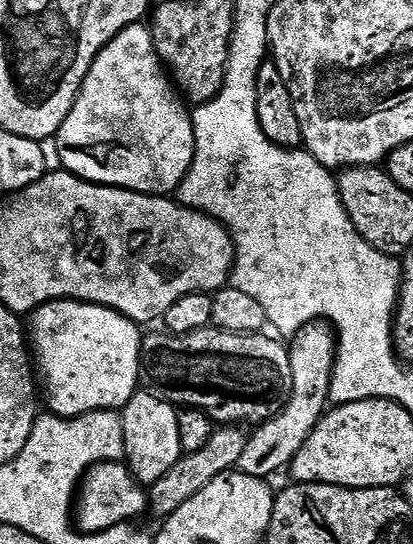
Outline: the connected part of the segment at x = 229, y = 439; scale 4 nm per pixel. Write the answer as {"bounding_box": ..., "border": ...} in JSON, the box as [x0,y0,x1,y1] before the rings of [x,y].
{"bounding_box":[147,425,249,517],"border":[[[237,425],[218,426],[203,449],[190,455],[182,454],[181,459],[175,461],[175,465],[171,465],[171,469],[167,469],[167,473],[163,473],[163,477],[159,477],[159,481],[148,488],[147,503],[151,511],[160,517],[171,516],[179,505],[187,505],[187,501],[191,501],[199,489],[207,489],[215,477],[234,470],[239,457],[243,457],[243,449],[247,449],[249,444],[249,435],[241,431],[244,430]]]}

